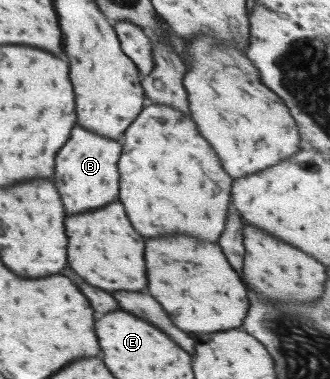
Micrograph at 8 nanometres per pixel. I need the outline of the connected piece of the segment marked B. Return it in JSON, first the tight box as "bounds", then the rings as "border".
{"bounds":[54,126,120,216],"border":[[[80,126],[72,128],[68,142],[62,146],[62,150],[58,150],[54,160],[54,186],[60,194],[60,202],[68,216],[98,210],[118,200],[117,160],[120,151],[120,141],[108,140],[84,128],[80,130]]]}

